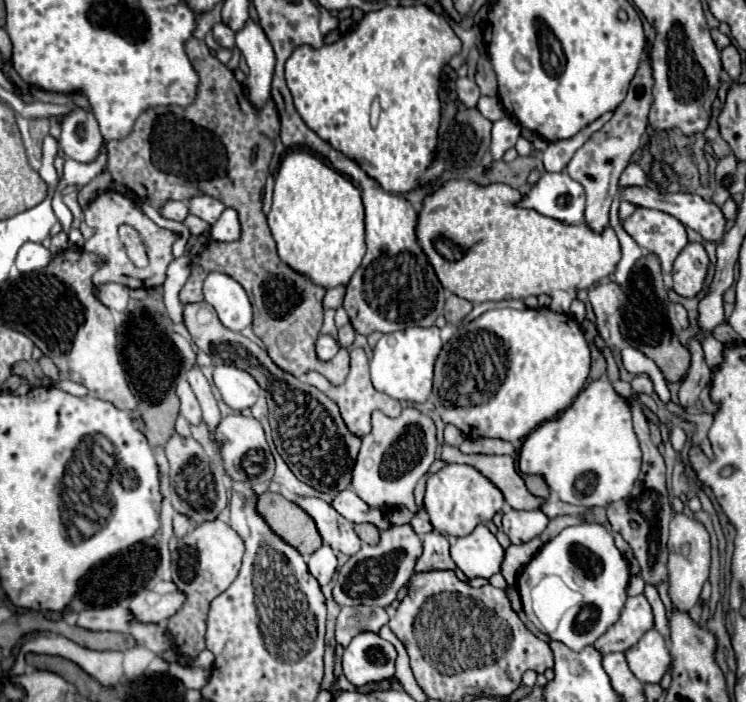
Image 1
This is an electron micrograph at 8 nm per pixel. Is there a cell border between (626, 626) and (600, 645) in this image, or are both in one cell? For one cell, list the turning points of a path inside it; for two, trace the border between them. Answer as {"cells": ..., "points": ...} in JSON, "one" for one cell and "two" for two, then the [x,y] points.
{"cells":"one","points":[[613,636]]}

